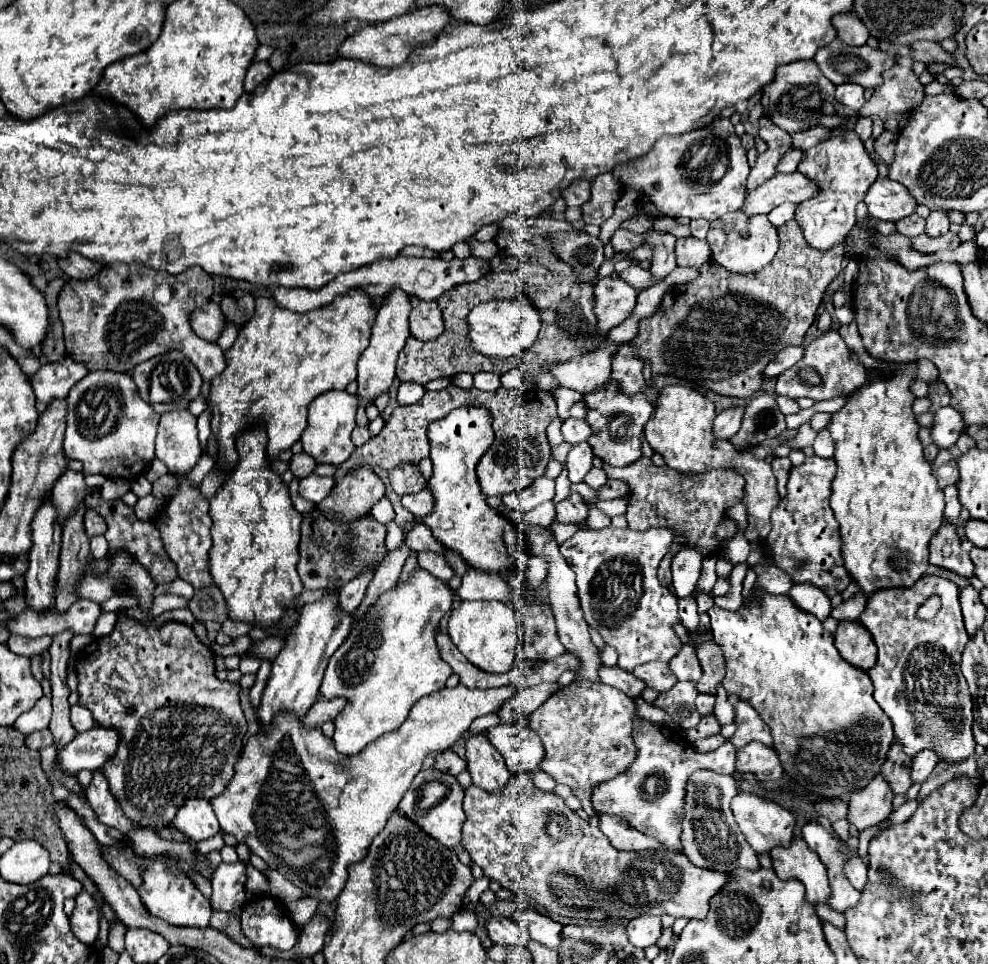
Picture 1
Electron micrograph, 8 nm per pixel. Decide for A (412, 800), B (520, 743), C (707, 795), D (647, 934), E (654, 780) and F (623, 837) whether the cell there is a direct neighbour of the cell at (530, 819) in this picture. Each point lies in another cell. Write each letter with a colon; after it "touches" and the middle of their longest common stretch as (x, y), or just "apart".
A: touches (464, 815)
B: touches (521, 772)
C: touches (700, 866)
D: touches (643, 915)
E: touches (673, 850)
F: touches (615, 847)

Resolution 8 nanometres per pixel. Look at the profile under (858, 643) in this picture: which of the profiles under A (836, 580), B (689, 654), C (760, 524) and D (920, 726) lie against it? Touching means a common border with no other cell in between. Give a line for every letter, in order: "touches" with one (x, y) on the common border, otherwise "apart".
A: apart
B: apart
C: apart
D: touches (874, 643)

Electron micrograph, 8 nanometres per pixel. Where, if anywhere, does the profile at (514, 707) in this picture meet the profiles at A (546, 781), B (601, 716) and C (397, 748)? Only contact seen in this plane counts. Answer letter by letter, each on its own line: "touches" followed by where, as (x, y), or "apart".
A: apart
B: touches (543, 703)
C: touches (506, 700)

